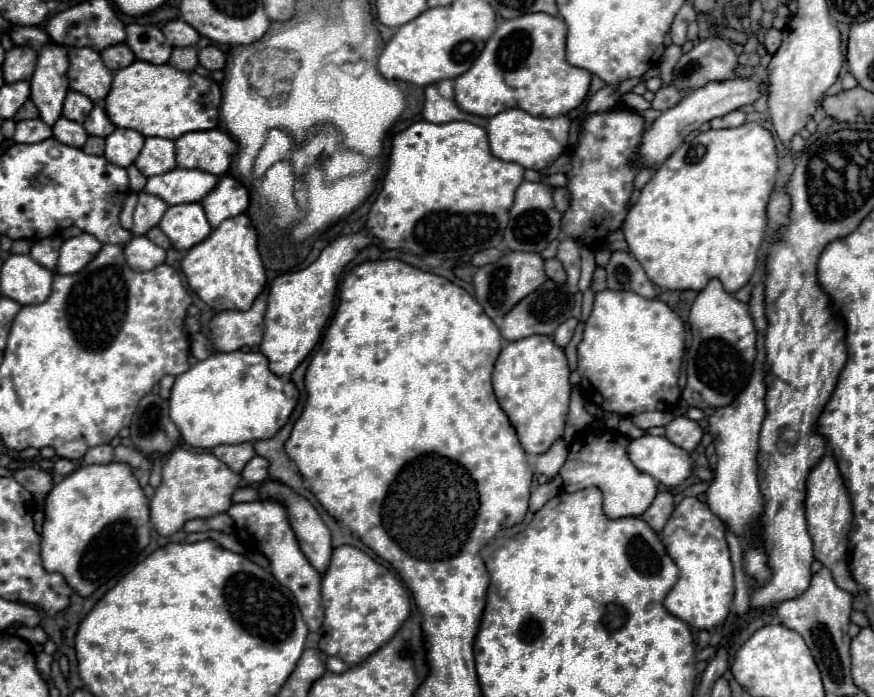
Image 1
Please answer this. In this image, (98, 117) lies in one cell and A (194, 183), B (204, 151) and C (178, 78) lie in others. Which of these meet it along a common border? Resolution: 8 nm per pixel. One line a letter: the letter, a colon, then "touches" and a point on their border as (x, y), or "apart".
A: apart
B: apart
C: touches (108, 115)

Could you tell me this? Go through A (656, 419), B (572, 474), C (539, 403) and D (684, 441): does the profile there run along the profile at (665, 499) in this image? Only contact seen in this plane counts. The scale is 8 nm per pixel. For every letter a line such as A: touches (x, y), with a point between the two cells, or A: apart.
A: apart
B: touches (649, 505)
C: apart
D: apart

